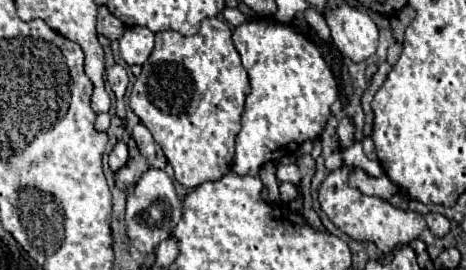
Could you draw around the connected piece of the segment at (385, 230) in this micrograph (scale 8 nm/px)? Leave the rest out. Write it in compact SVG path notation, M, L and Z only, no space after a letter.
M342 164L340 168L332 170L318 188L318 202L326 216L332 220L336 228L346 232L356 242L374 242L384 254L392 252L396 246L408 244L420 236L426 228L422 214L410 210L398 210L390 202L384 202L374 196L366 196L360 190L348 184L348 174L354 170L352 164Z

